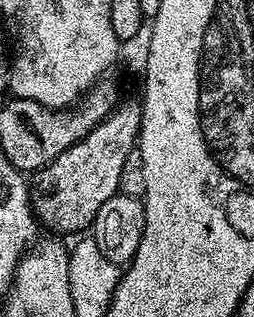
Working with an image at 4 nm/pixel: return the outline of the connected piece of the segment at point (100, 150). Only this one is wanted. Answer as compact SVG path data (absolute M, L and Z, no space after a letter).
M124 101L97 128L90 130L77 144L73 144L48 166L30 179L31 209L38 221L56 235L75 234L92 225L101 212L101 204L119 193L121 167L129 152L136 149L139 126L143 122L143 108L138 101Z

